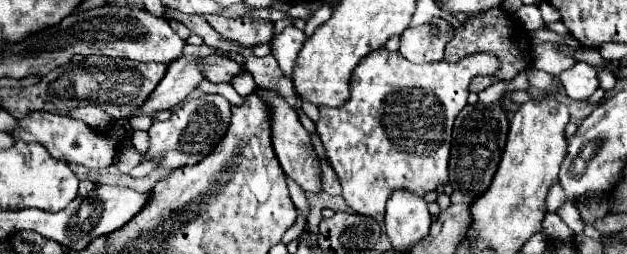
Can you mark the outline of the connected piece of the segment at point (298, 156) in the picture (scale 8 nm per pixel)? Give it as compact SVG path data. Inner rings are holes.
M260 91L260 95L270 103L272 111L272 145L278 155L278 161L284 169L284 173L302 187L304 193L320 193L322 191L322 181L320 181L320 159L312 147L310 133L302 127L298 115L288 107L288 103L270 91Z

